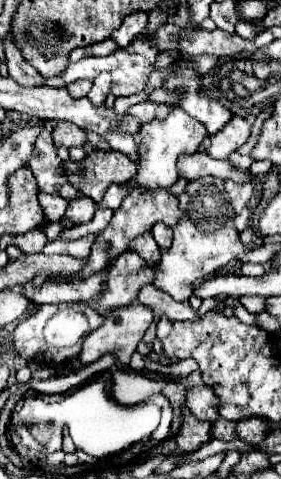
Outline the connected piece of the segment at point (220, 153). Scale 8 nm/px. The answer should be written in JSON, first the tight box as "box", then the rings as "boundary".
{"box":[206,117,252,159],"boundary":[[[232,117],[216,135],[210,137],[206,153],[212,159],[228,159],[228,155],[240,149],[250,137],[252,125],[244,117]]]}

